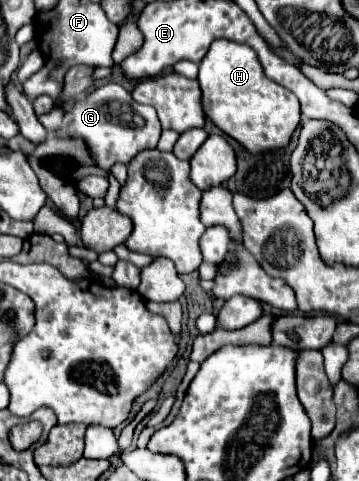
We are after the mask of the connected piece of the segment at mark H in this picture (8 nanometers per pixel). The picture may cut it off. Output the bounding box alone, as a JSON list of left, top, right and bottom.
[198,40,300,154]

